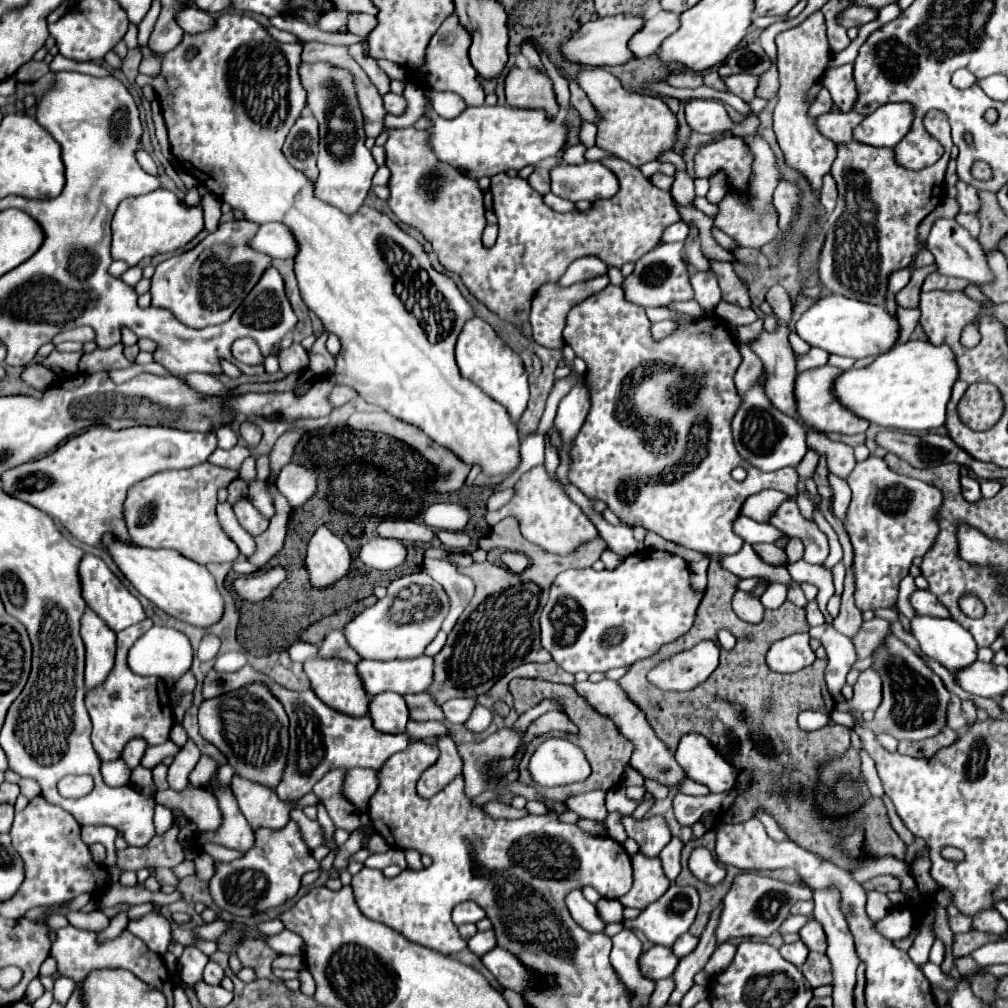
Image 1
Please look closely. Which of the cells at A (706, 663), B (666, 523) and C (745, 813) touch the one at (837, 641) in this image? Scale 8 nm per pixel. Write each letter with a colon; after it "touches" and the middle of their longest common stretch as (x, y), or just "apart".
A: apart
B: apart
C: touches (827, 684)

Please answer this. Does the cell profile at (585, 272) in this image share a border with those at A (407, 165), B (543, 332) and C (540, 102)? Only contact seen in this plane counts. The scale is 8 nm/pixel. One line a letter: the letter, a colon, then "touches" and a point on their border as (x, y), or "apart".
A: touches (582, 256)
B: touches (579, 281)
C: apart

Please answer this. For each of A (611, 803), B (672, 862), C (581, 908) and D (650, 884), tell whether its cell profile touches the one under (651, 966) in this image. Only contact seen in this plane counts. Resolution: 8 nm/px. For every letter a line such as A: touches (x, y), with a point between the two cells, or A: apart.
A: apart
B: apart
C: apart
D: apart

